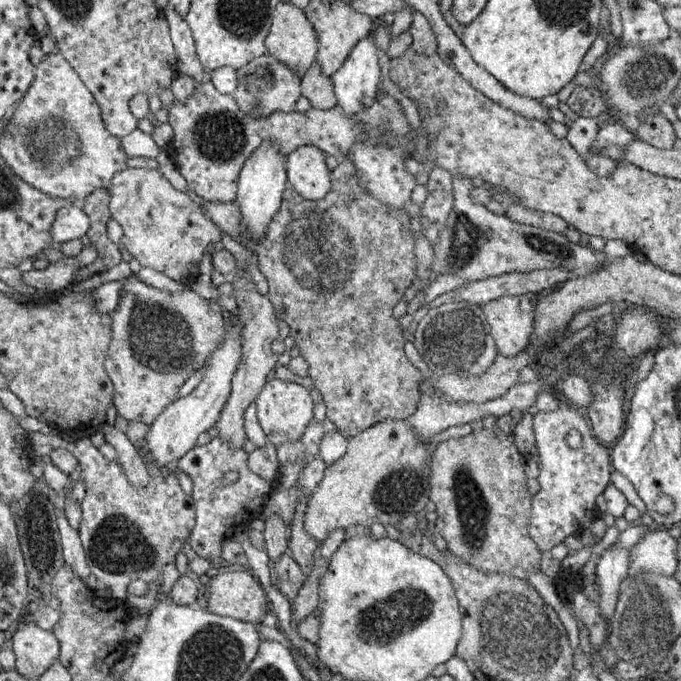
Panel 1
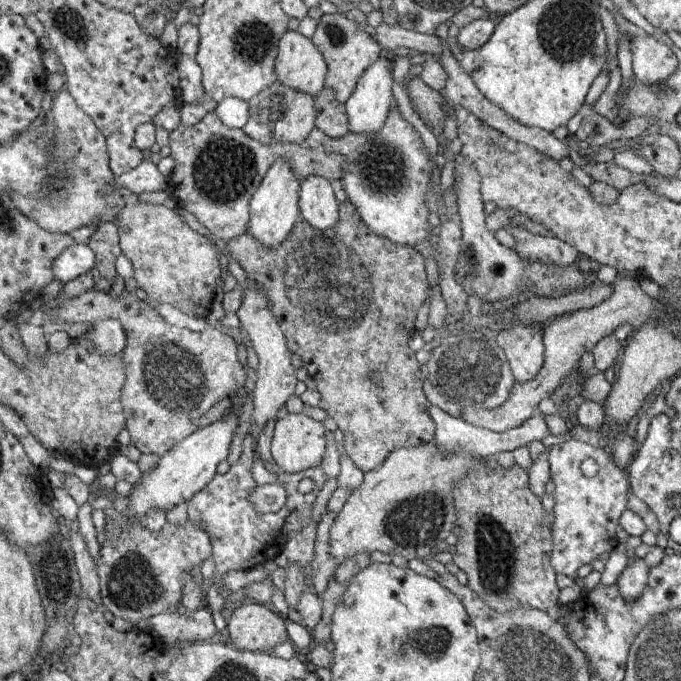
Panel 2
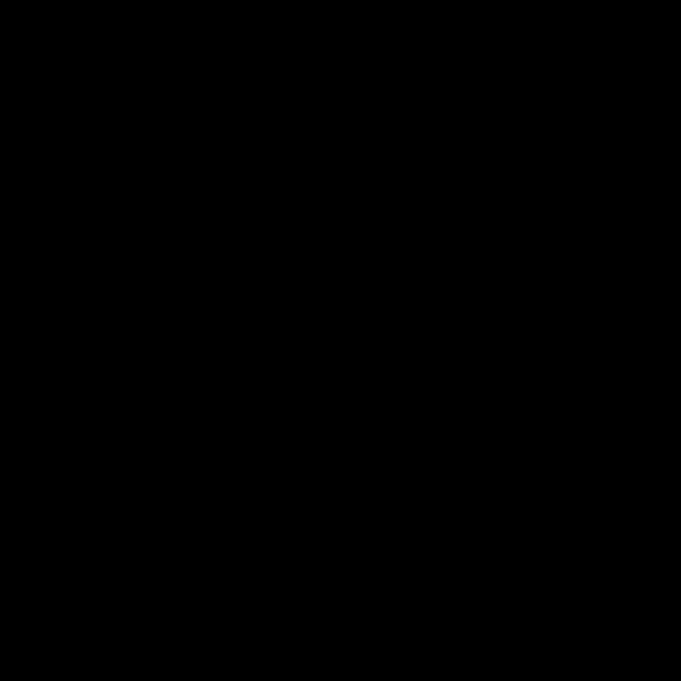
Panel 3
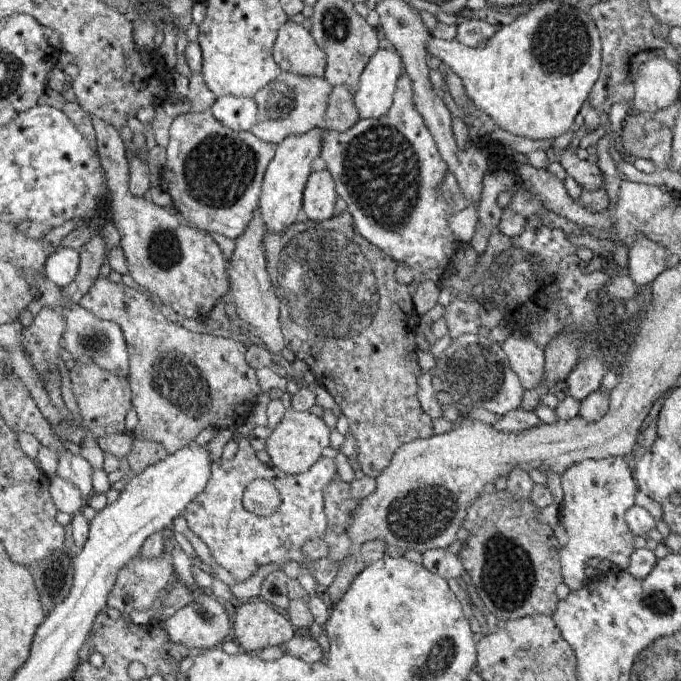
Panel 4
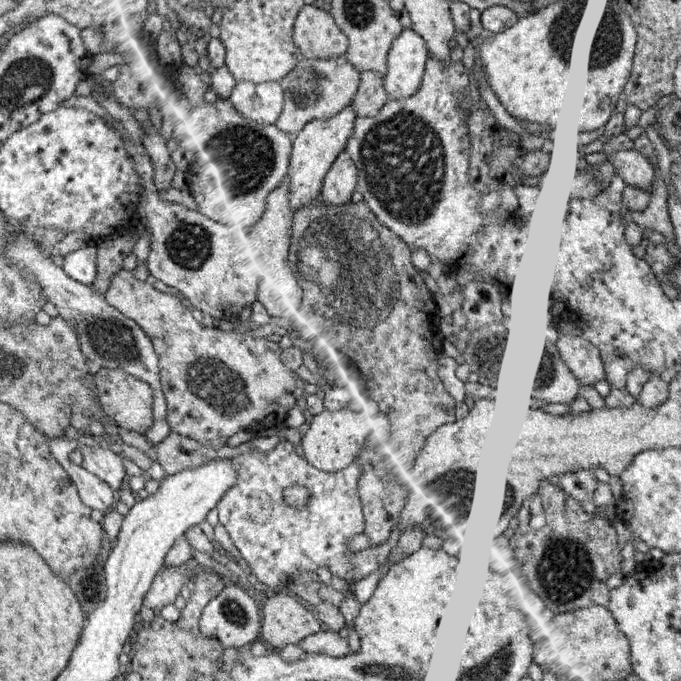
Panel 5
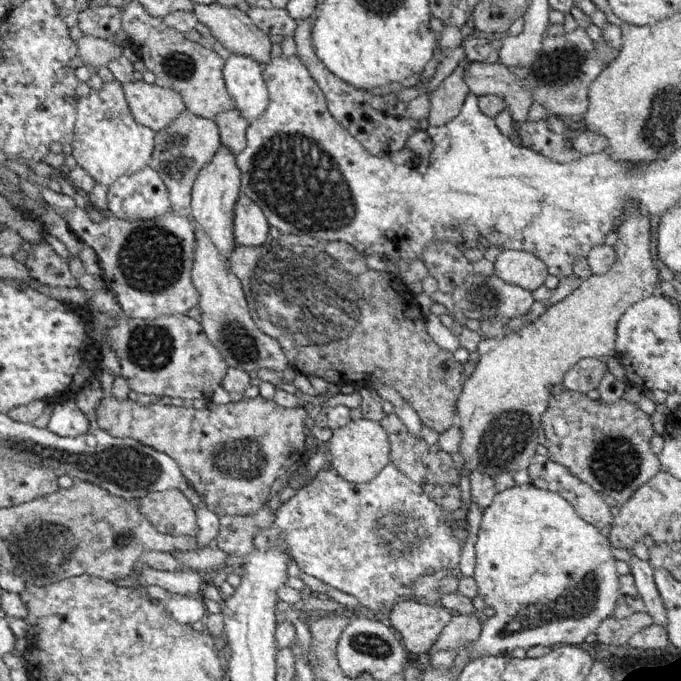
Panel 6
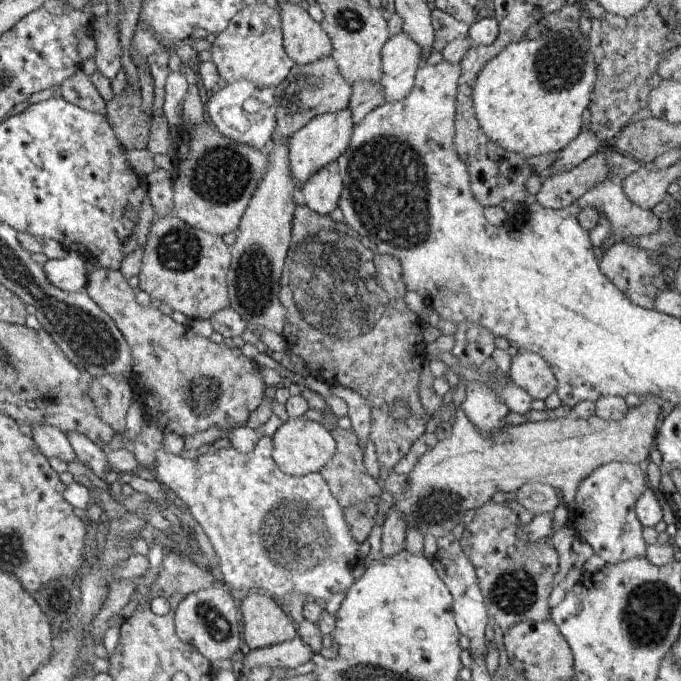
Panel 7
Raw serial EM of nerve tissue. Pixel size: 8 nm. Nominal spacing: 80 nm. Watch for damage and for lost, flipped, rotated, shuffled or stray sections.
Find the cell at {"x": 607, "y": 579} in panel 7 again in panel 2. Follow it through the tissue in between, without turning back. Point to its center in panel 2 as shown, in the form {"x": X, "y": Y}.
{"x": 604, "y": 635}

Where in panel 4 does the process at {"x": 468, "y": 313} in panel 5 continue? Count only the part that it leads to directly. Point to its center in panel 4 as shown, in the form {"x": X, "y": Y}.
{"x": 462, "y": 318}

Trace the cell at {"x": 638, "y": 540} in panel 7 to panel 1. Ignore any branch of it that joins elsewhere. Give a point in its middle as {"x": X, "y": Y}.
{"x": 569, "y": 480}

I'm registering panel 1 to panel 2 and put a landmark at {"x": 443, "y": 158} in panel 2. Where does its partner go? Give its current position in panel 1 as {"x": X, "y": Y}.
{"x": 434, "y": 128}

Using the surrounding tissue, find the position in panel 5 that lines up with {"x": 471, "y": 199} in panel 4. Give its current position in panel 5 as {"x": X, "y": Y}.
{"x": 489, "y": 183}

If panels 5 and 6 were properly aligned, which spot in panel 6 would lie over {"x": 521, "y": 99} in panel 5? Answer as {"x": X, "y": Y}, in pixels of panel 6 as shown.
{"x": 360, "y": 65}

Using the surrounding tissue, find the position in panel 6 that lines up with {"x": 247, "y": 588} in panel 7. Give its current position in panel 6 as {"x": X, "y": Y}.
{"x": 388, "y": 601}

